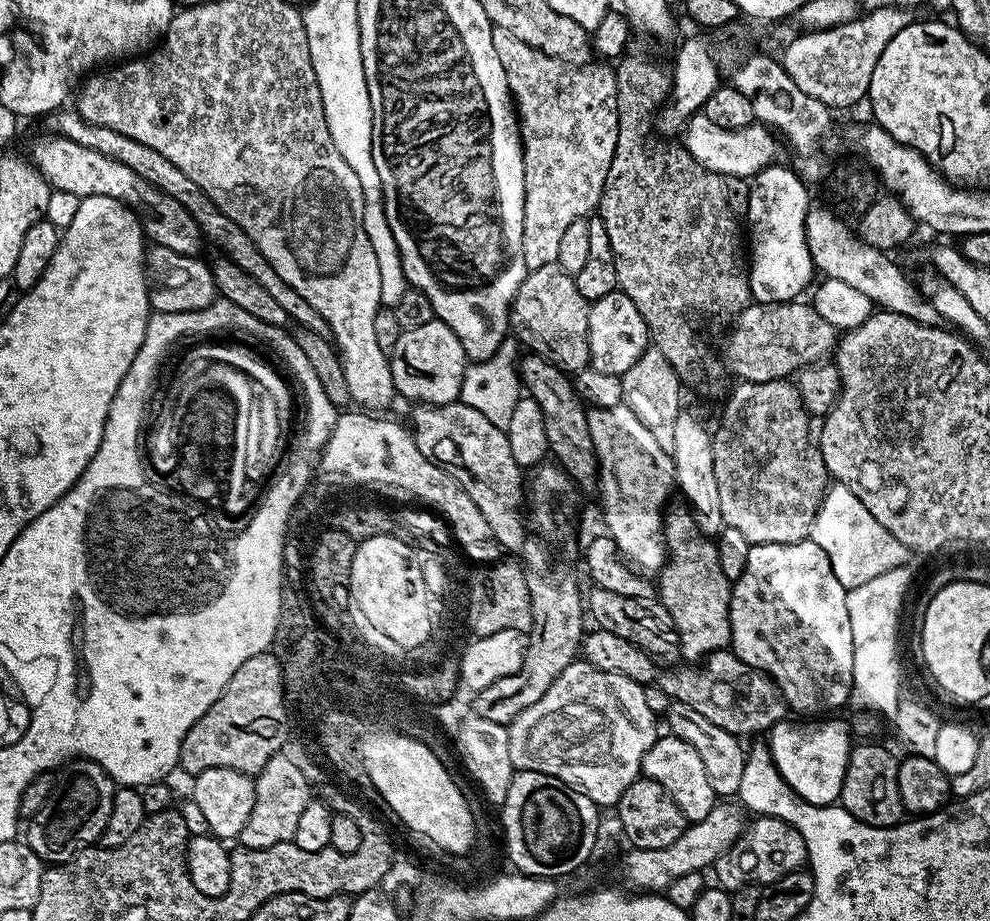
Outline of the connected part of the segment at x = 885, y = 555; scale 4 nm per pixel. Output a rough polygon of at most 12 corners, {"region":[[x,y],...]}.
{"region":[[829,485],[809,539],[847,590],[905,567],[906,546]]}

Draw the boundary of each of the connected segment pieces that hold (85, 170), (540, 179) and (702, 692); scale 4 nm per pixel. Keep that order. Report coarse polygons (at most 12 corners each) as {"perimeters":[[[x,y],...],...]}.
{"perimeters":[[[49,134],[30,160],[55,191],[114,198],[145,237],[194,257],[190,210],[118,158]],[[493,28],[524,143],[522,258],[600,207],[616,74]],[[618,634],[585,635],[598,670],[655,685],[741,738],[789,715],[765,672],[731,650],[661,667]]]}

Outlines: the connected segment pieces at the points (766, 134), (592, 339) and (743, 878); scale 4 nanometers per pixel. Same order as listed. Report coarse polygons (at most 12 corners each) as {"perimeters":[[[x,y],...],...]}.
{"perimeters":[[[703,114],[683,147],[703,168],[751,178],[775,165],[777,137],[759,122],[737,132]],[[622,291],[588,305],[588,362],[622,377],[650,347]],[[756,816],[714,865],[729,894],[808,864],[794,826]]]}

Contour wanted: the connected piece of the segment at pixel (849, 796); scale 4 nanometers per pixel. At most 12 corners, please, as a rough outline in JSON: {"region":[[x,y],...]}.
{"region":[[880,744],[848,753],[839,803],[875,828],[905,819],[898,760]]}

